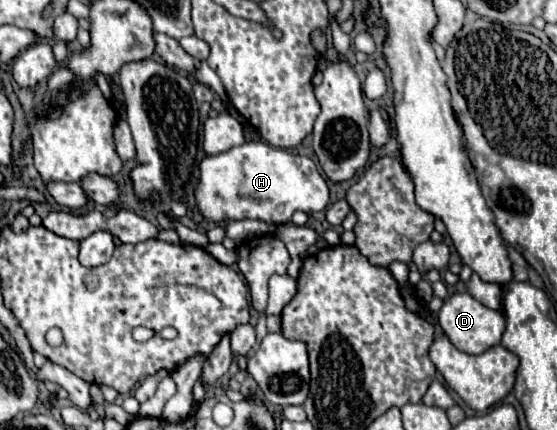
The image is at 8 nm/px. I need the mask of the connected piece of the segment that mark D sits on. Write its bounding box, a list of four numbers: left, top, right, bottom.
[438,293,506,355]

